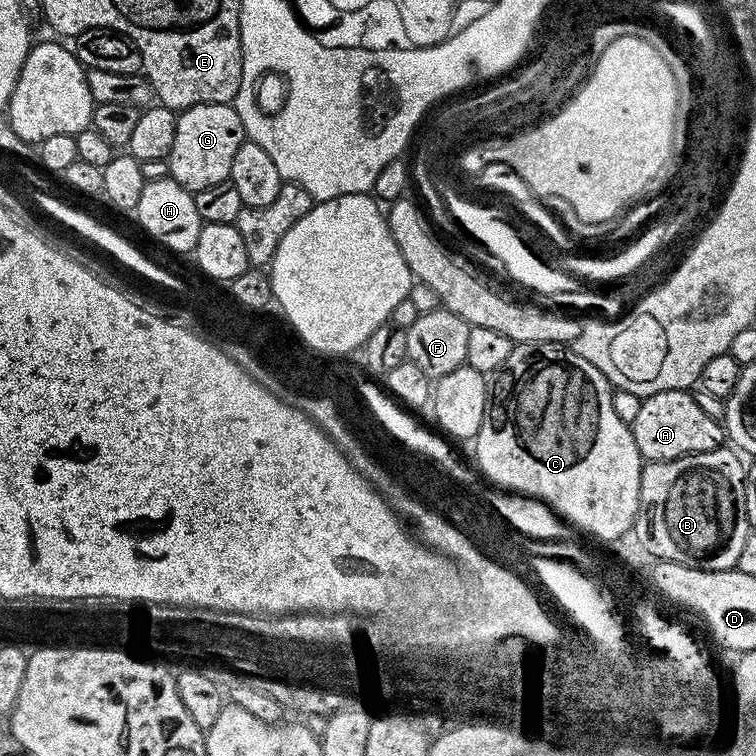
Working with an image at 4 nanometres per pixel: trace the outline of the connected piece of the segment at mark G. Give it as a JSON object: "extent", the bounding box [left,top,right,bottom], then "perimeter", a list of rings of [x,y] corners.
{"extent":[168,104,246,193],"perimeter":[[[203,104],[186,108],[176,117],[174,147],[168,155],[168,176],[190,193],[198,193],[228,180],[230,165],[246,137],[242,118],[232,104]]]}

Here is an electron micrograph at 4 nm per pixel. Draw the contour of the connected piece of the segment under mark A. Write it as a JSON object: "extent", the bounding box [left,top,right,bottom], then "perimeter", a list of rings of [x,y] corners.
{"extent":[630,388,726,462],"perimeter":[[[682,388],[643,397],[642,407],[630,427],[641,457],[648,462],[702,454],[721,447],[726,440],[721,421],[710,418],[710,414],[698,406],[695,395]]]}

